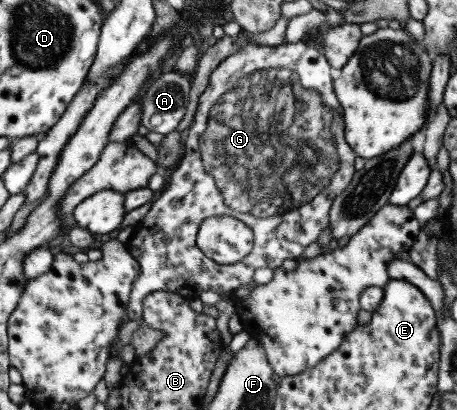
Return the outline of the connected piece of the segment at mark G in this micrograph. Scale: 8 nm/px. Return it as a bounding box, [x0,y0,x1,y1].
[126,40,357,320]

